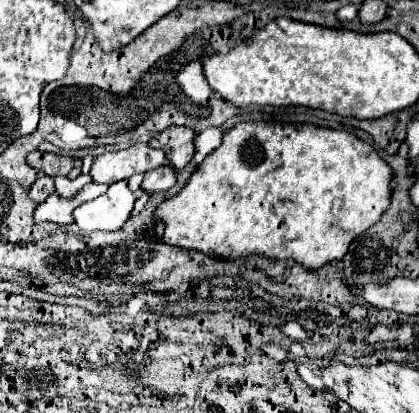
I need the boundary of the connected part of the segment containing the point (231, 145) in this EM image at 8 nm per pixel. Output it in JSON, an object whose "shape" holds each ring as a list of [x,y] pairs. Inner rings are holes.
{"shape":[[[238,123],[236,127],[232,127],[230,131],[224,133],[222,137],[222,145],[212,151],[202,165],[198,165],[198,169],[192,173],[192,177],[188,179],[188,183],[184,185],[184,189],[172,197],[166,199],[154,213],[156,221],[164,223],[164,235],[162,241],[166,245],[172,247],[180,247],[180,249],[194,249],[200,251],[204,255],[210,257],[220,257],[226,261],[232,259],[242,259],[242,257],[250,257],[250,255],[258,255],[258,257],[266,257],[266,259],[292,259],[298,265],[302,265],[304,269],[320,269],[322,265],[342,259],[348,251],[348,245],[354,241],[354,237],[358,237],[360,233],[364,233],[368,227],[372,227],[376,221],[380,221],[382,213],[388,209],[390,205],[390,181],[392,181],[392,169],[388,167],[388,163],[384,159],[378,157],[378,153],[374,151],[374,147],[366,141],[360,141],[358,137],[346,133],[346,131],[334,131],[334,129],[322,129],[322,127],[314,127],[314,125],[282,125],[282,123]]]}

